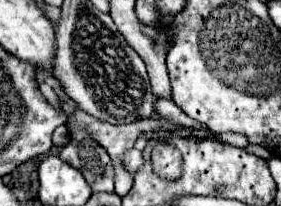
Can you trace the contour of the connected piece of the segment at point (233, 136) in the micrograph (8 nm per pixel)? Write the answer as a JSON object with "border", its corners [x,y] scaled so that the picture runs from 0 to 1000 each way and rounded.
{"border":[[[794,646],[794,655],[765,655],[772,675],[786,675],[794,694],[822,694],[822,704],[843,704],[843,714],[879,714],[886,704],[886,675],[858,646]]]}

